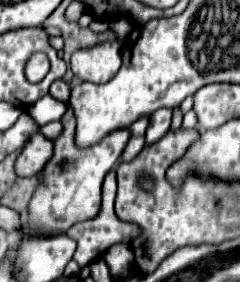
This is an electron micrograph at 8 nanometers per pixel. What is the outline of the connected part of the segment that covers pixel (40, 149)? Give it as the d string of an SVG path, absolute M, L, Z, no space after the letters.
M40 132L28 140L28 144L22 148L18 160L16 160L16 174L18 176L36 176L44 170L44 166L50 162L54 154L54 144Z

